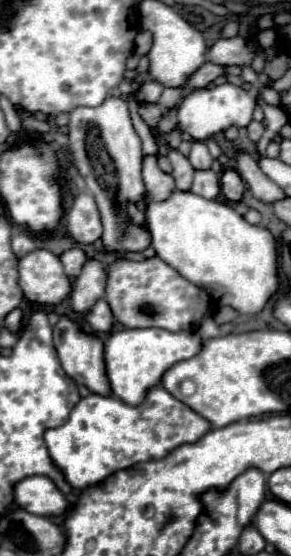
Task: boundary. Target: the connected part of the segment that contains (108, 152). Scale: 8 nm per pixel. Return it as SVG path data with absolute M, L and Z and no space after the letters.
M108 95L98 107L76 107L68 113L68 147L72 151L74 163L84 177L88 189L94 193L104 235L102 241L108 251L142 251L150 245L150 235L146 229L134 225L126 217L126 203L136 201L142 205L144 185L142 185L142 145L134 131L128 103L122 97Z

